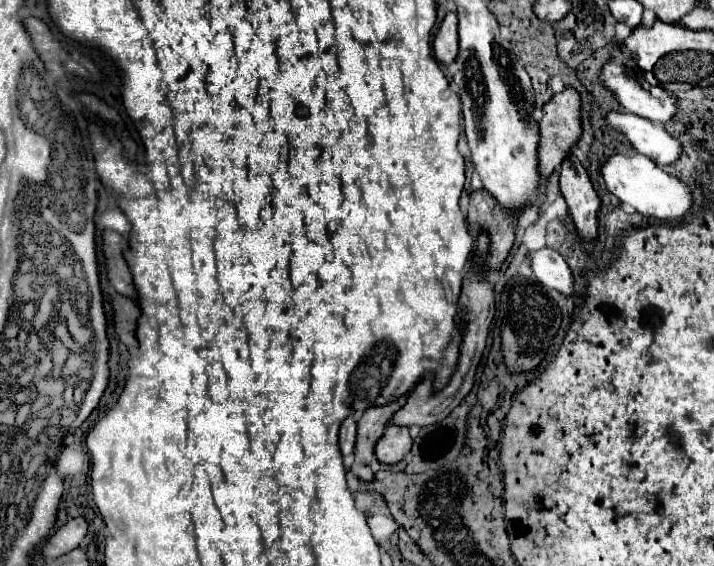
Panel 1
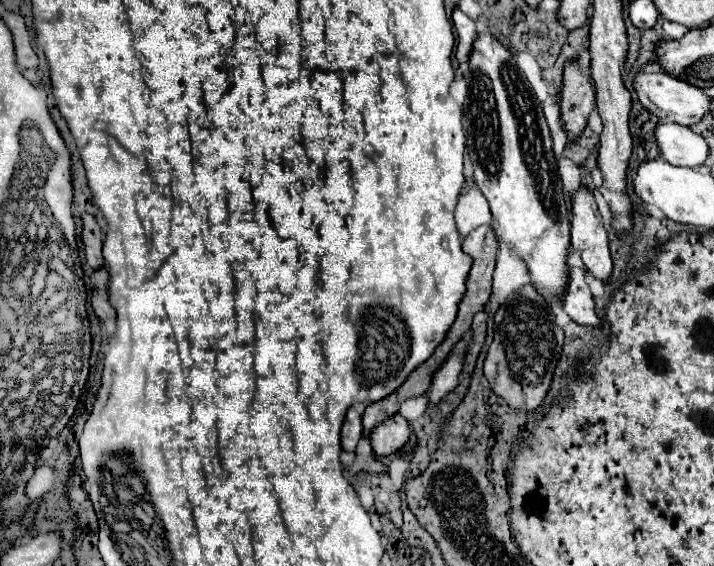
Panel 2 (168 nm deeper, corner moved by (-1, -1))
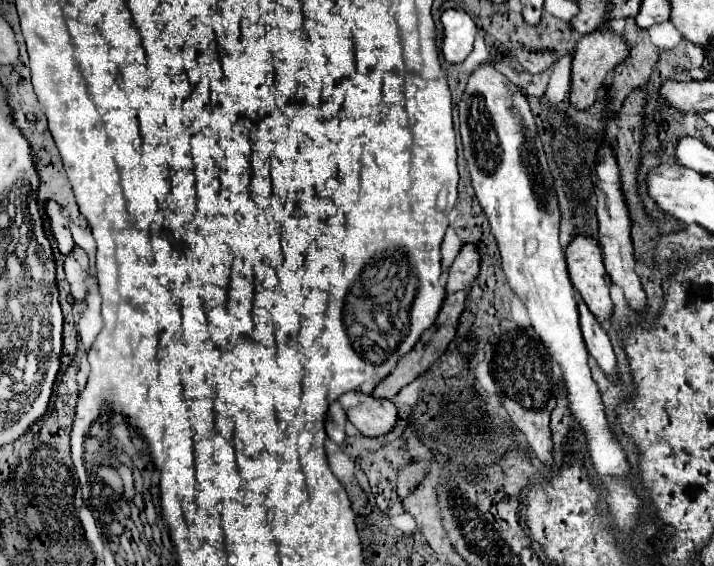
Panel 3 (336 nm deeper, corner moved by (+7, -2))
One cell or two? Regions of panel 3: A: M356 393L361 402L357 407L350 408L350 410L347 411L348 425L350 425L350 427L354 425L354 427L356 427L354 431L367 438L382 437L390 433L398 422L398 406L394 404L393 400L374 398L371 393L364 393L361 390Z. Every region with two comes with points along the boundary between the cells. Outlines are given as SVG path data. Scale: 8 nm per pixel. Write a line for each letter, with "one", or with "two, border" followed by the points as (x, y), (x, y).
A: one

